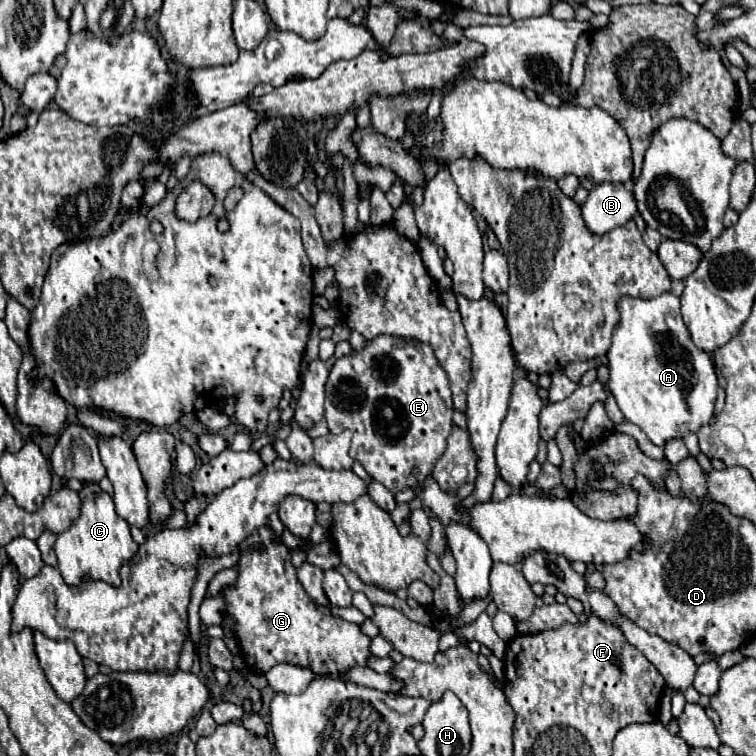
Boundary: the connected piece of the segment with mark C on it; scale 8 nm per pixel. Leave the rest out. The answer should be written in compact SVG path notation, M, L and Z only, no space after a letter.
M89 482L81 492L81 516L73 526L57 536L55 554L59 558L59 572L69 586L79 586L85 578L103 580L111 586L119 586L119 570L137 554L137 544L131 538L129 524L117 516L113 498L103 492L95 482Z

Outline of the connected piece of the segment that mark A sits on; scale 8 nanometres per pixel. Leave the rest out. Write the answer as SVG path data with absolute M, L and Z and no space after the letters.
M665 292L657 298L623 298L619 302L621 322L613 332L613 344L607 352L609 358L609 388L615 396L623 416L647 432L649 440L657 446L663 446L671 438L683 438L685 434L697 432L705 426L715 408L717 398L717 376L713 360L707 352L699 350L681 320L679 298L671 292Z

